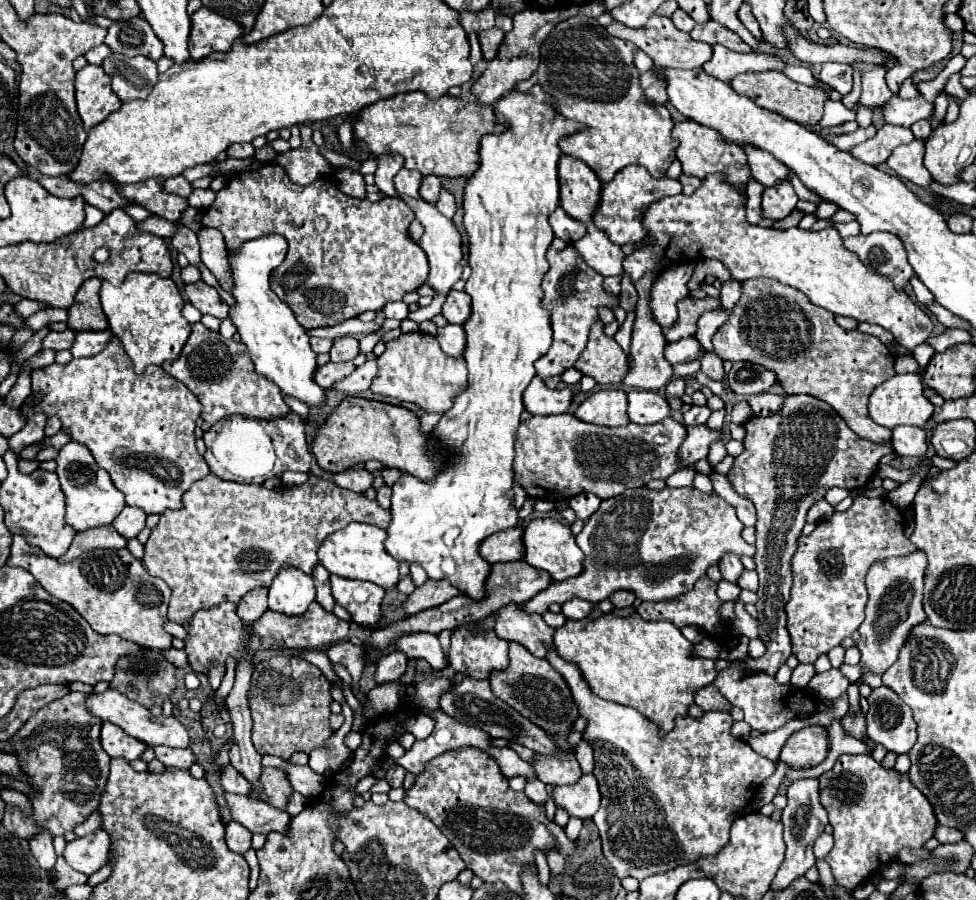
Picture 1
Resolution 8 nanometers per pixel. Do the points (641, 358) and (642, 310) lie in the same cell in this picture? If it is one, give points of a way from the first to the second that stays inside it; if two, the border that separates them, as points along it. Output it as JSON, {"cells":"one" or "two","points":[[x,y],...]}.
{"cells":"one","points":[[646,355]]}

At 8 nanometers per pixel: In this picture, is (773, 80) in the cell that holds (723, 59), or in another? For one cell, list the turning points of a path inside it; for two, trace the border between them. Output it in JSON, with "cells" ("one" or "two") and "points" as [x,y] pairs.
{"cells":"two","points":[[730,84],[730,81],[733,81],[734,77],[737,77],[742,73],[766,72],[767,70],[782,70]]}

